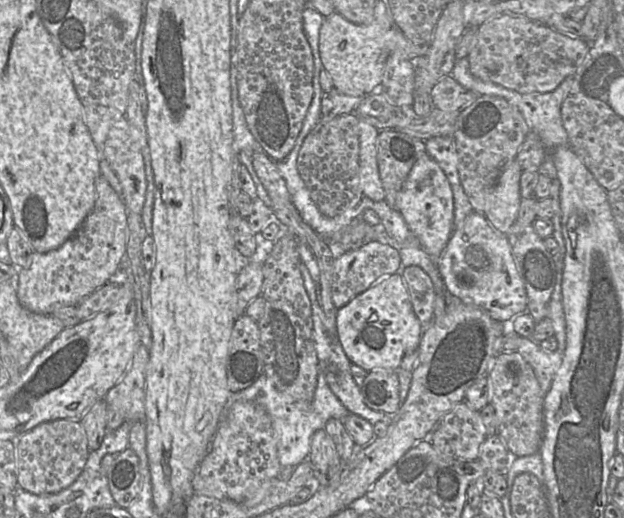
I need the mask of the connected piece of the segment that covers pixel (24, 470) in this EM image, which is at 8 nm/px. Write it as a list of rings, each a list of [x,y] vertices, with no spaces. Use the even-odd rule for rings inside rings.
[[[57,419],[41,423],[16,441],[17,487],[32,494],[60,492],[80,476],[89,453],[81,420]]]

